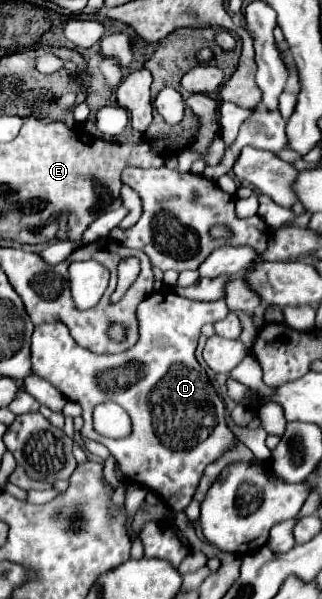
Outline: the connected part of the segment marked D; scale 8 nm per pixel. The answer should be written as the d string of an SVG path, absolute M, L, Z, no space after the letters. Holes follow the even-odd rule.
M157 291L139 303L139 339L125 353L91 353L71 339L69 329L61 321L35 327L31 337L33 371L45 377L69 401L77 401L81 405L85 421L81 435L103 443L119 461L121 471L129 477L129 481L159 493L173 513L185 511L205 467L233 443L233 433L225 423L225 405L209 383L205 369L195 359L201 327L205 323L213 323L213 319L221 321L227 311L229 309L223 299L201 303L185 299L173 291ZM153 387L155 427L149 403ZM107 401L121 405L129 413L133 423L133 433L129 437L105 439L93 431L93 407Z

